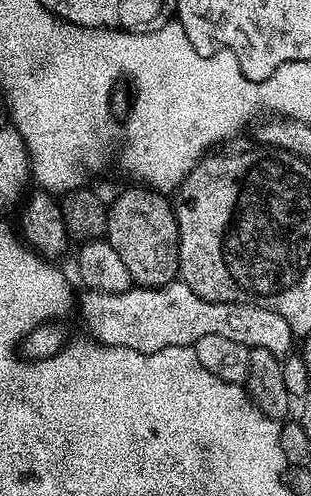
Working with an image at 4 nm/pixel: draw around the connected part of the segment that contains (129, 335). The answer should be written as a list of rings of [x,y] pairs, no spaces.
[[[174,280],[166,286],[139,286],[123,292],[99,292],[89,290],[85,295],[80,295],[79,310],[81,306],[81,318],[89,329],[88,337],[94,342],[101,342],[105,346],[118,346],[119,348],[131,348],[135,352],[150,354],[159,352],[163,348],[175,348],[176,346],[192,346],[194,342],[203,340],[203,336],[224,336],[239,344],[248,346],[250,350],[255,348],[267,348],[267,352],[278,356],[285,356],[285,353],[292,348],[295,342],[295,335],[279,316],[279,312],[271,312],[271,308],[259,308],[255,304],[246,302],[212,302],[205,300],[195,292],[186,282]]]

